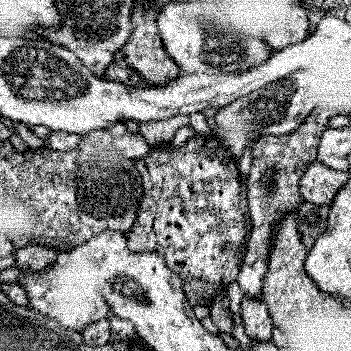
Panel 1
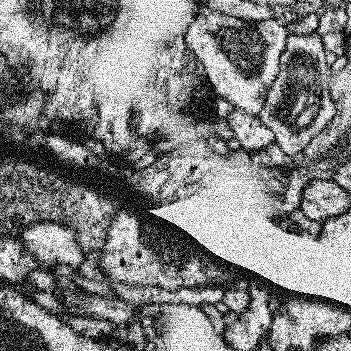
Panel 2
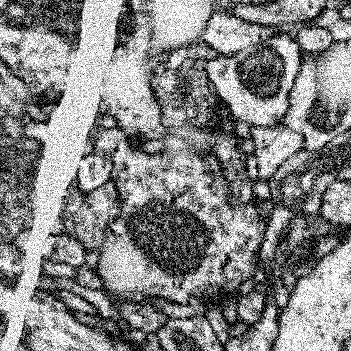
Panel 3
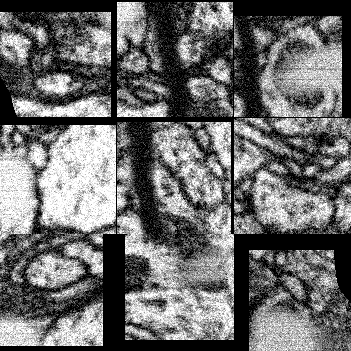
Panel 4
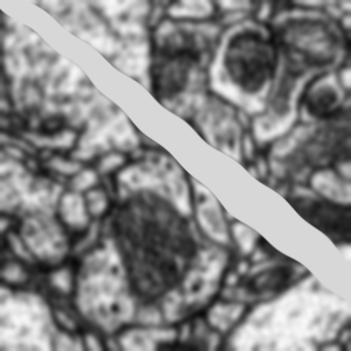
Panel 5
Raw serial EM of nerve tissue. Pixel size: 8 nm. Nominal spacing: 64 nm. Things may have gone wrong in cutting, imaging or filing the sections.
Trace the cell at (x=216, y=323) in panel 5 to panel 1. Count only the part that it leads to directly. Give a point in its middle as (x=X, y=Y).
(x=223, y=319)

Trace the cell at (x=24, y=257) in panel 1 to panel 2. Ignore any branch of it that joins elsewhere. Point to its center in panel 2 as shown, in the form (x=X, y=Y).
(x=52, y=245)

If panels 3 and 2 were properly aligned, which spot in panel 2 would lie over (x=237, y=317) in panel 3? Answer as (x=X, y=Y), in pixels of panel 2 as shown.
(x=227, y=305)

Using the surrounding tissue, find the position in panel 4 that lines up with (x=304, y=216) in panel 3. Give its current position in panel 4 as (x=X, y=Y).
(x=12, y=297)

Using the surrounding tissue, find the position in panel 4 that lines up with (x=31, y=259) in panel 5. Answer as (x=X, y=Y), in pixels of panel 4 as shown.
(x=76, y=67)

